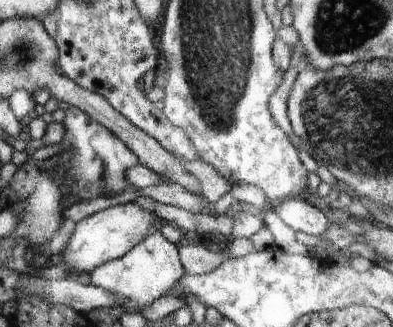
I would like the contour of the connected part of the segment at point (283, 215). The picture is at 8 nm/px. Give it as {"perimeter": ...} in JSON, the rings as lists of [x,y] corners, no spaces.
{"perimeter":[[[290,196],[272,207],[276,207],[275,213],[286,223],[286,226],[290,226],[300,234],[303,232],[321,237],[330,225],[321,210],[302,198]]]}

